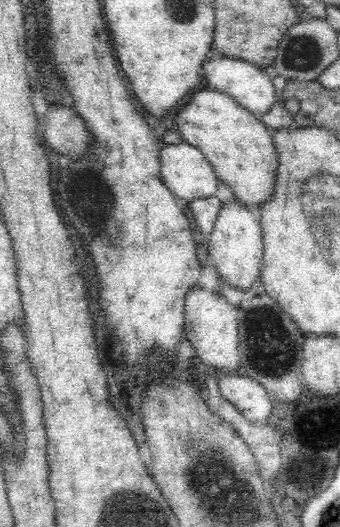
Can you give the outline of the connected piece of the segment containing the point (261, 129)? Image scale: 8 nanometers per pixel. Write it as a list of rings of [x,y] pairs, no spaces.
[[[205,88],[194,93],[192,100],[188,101],[176,113],[176,117],[174,117],[175,124],[182,135],[183,142],[196,147],[206,157],[218,179],[230,185],[235,197],[245,206],[255,209],[260,203],[266,203],[272,197],[275,190],[278,156],[274,148],[271,132],[264,126],[264,122],[261,122],[257,115],[241,107],[227,94]]]

